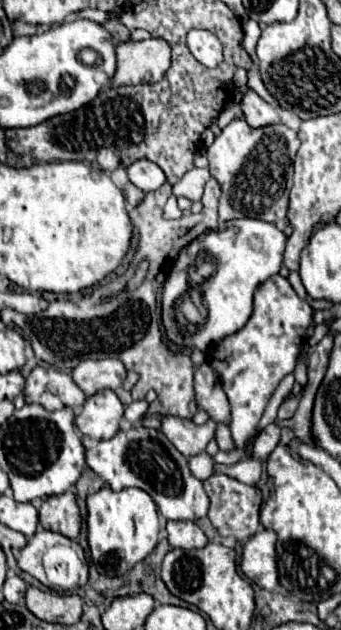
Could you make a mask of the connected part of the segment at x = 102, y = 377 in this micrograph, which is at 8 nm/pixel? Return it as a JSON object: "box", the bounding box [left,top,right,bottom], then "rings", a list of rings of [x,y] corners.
{"box":[72,358,126,396],"rings":[[[114,358],[82,360],[72,370],[72,378],[78,384],[78,388],[86,396],[90,396],[104,388],[116,390],[118,386],[122,386],[122,380],[126,378],[126,368],[120,360],[114,360]]]}

